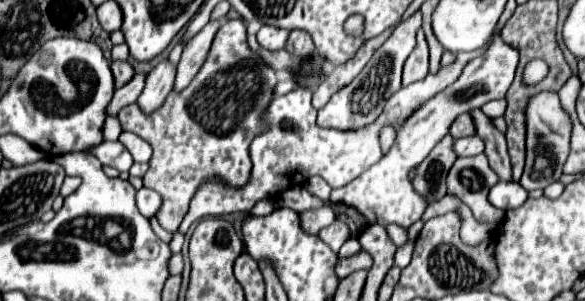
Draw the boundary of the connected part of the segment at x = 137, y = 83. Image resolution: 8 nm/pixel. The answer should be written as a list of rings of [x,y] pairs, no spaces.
[[[134,74],[134,78],[132,78],[126,86],[118,88],[118,90],[114,92],[110,104],[106,106],[106,114],[108,114],[108,116],[118,116],[118,112],[120,112],[124,106],[134,104],[136,98],[138,98],[138,94],[140,94],[142,88],[144,88],[144,80],[146,80],[144,74]]]

